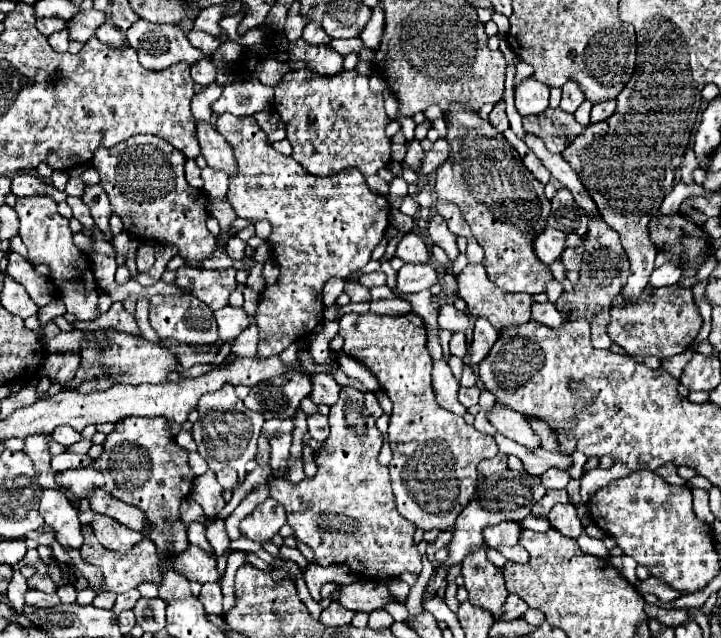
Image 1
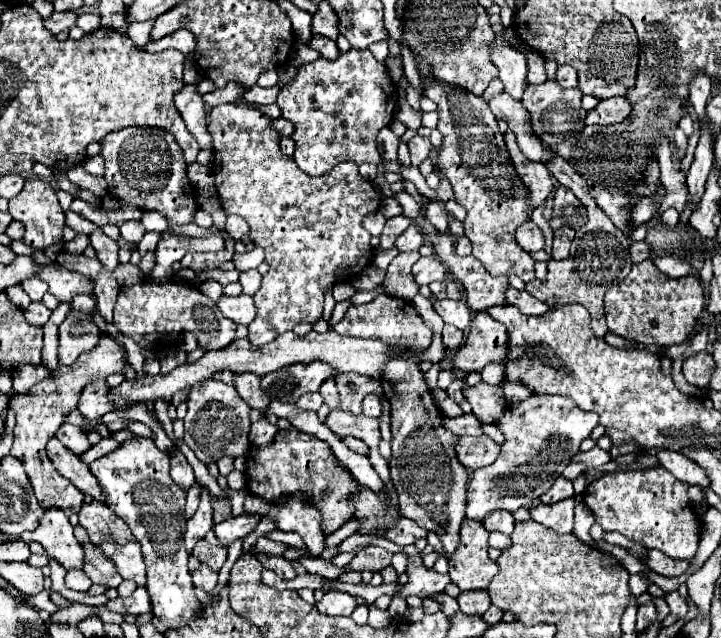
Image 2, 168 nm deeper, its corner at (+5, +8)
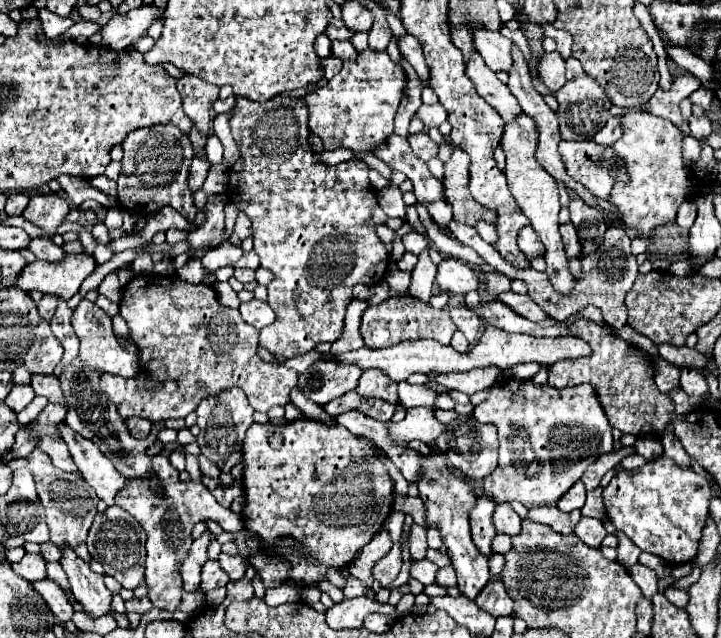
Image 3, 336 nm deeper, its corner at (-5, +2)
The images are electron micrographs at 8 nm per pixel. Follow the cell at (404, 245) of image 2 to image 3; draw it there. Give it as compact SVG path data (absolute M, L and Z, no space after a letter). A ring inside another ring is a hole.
M408 232L408 234L402 238L402 242L404 242L406 250L412 252L412 254L420 254L420 252L426 248L426 244L428 244L428 240L426 240L422 234L418 234L418 232Z

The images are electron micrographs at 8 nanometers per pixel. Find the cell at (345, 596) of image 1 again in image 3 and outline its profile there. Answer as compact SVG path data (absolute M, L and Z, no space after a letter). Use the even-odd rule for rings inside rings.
M446 566L446 568L440 568L438 574L436 574L436 582L444 588L448 586L456 586L456 572L452 566Z

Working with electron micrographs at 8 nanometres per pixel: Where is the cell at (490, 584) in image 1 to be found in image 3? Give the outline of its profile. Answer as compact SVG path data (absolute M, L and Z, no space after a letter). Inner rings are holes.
M478 498L476 506L470 512L470 528L472 528L472 540L482 550L482 554L490 556L490 542L496 534L494 524L492 524L492 514L494 514L494 502L490 498Z

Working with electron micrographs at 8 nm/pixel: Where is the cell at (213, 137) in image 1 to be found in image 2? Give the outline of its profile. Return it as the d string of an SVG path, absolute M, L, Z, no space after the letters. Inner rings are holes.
M184 86L180 92L176 92L174 104L184 118L188 132L198 140L200 148L212 150L212 136L208 134L206 124L206 106L202 96L196 92L196 86Z

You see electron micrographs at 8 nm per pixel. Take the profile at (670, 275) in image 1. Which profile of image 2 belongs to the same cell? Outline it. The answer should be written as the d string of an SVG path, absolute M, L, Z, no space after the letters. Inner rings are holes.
M656 256L654 258L654 264L660 272L664 272L666 276L670 278L680 278L680 276L686 276L692 272L692 266L682 260L682 258L672 258L672 256Z

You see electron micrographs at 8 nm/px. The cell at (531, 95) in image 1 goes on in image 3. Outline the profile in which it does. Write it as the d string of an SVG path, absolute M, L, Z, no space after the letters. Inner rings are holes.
M474 28L472 42L492 72L510 70L512 66L512 58L510 58L512 40L510 38L502 36L500 32L490 32L486 28Z

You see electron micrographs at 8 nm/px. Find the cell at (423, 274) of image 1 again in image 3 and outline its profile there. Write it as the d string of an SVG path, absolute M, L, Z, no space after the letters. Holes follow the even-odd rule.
M446 258L438 266L436 284L442 290L452 294L468 294L472 290L478 290L482 280L480 280L480 274L474 272L466 262L456 258Z

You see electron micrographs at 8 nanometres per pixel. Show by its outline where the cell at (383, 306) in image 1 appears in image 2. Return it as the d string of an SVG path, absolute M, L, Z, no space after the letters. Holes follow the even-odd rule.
M400 252L392 264L386 270L386 278L380 284L380 288L388 294L388 296L396 296L402 300L412 300L418 294L416 282L412 280L412 264L420 258L418 252Z

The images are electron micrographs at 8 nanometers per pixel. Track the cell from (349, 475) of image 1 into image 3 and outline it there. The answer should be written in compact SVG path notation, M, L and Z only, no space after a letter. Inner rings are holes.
M364 370L356 392L362 396L374 396L380 400L388 400L392 404L398 402L396 394L396 382L388 378L388 374L382 374L382 370Z

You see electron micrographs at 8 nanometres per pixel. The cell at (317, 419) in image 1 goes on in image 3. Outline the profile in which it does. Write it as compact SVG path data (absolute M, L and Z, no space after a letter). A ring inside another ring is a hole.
M410 408L402 422L388 424L390 430L394 430L394 438L426 438L426 444L432 444L442 430L442 424L434 418L432 408Z

